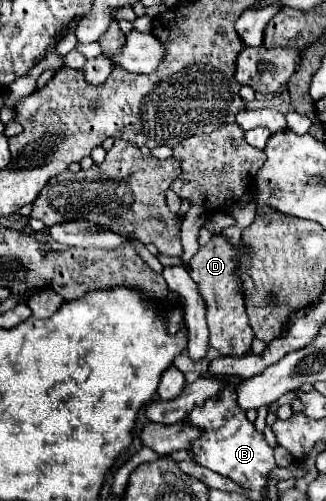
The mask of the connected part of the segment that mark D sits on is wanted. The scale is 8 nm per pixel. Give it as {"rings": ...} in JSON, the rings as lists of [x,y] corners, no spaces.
{"rings":[[[212,235],[212,239],[198,249],[198,253],[188,263],[190,277],[196,281],[202,299],[206,303],[206,321],[210,329],[210,347],[214,347],[222,357],[244,357],[250,351],[254,333],[248,325],[242,281],[238,277],[238,261],[246,255],[248,249],[238,243],[234,245],[224,235]]]}

